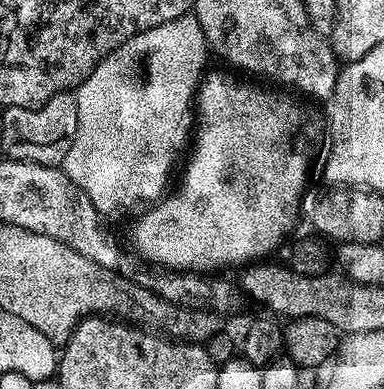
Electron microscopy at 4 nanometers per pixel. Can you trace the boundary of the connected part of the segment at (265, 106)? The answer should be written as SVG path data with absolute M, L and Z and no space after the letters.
M222 72L205 73L204 79L198 86L196 93L196 144L194 157L186 168L186 185L175 196L169 195L157 205L158 212L150 212L143 218L140 226L134 232L134 240L137 251L151 264L162 264L165 268L177 268L179 270L210 270L220 264L245 265L247 262L266 258L270 251L289 234L294 228L294 223L300 220L300 209L304 199L302 191L306 188L306 175L310 172L310 148L306 145L306 136L302 133L302 112L289 100L286 94L274 92L261 92L250 84L241 84L238 80L229 80Z

